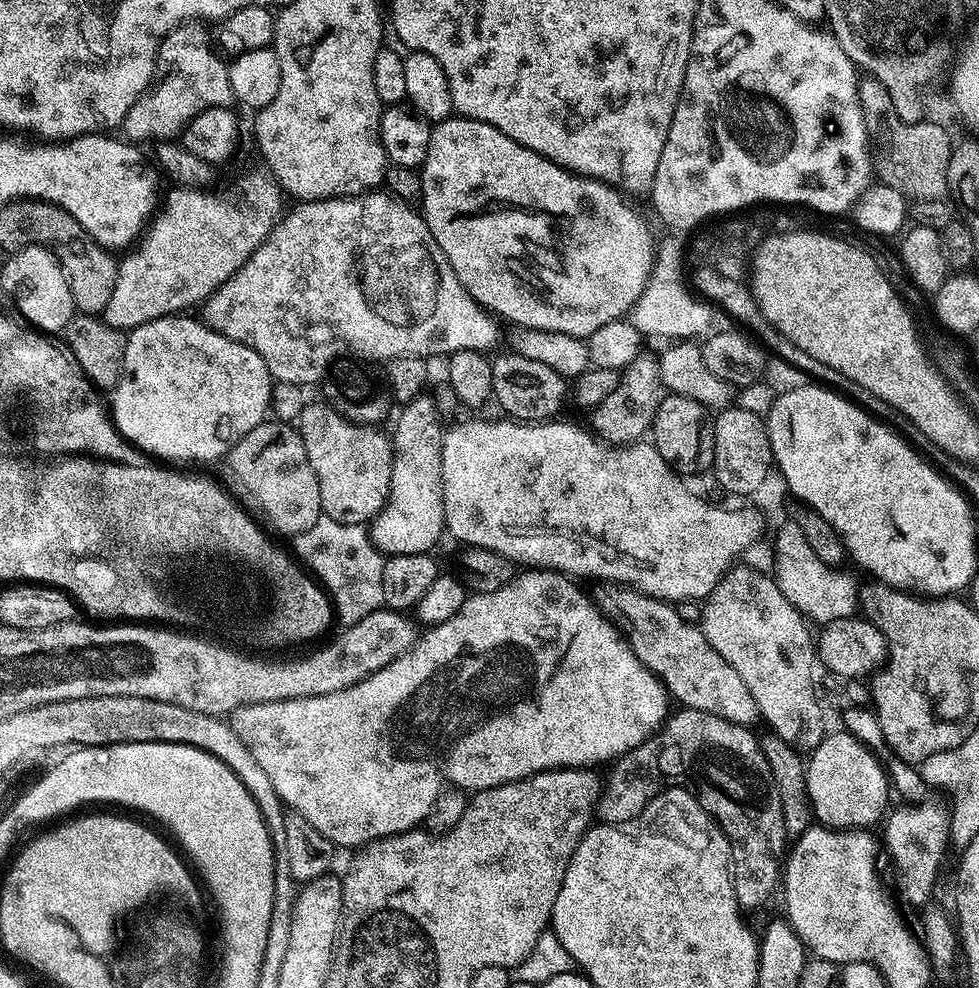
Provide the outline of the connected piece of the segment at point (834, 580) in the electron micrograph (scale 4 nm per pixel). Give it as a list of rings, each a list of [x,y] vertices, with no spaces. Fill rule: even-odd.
[[[791,520],[785,521],[774,538],[774,578],[783,594],[791,604],[809,619],[825,621],[832,612],[840,617],[853,616],[860,606],[860,586],[857,579],[849,572],[826,565],[810,547],[810,542],[798,525]],[[820,588],[828,588],[828,592],[820,592]],[[839,604],[848,604],[848,608],[840,608]]]

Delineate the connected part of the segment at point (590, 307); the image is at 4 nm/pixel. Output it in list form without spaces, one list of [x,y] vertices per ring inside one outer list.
[[[459,114],[441,120],[433,127],[430,146],[426,150],[426,158],[419,173],[422,182],[419,203],[424,204],[422,215],[426,226],[430,234],[434,234],[434,242],[438,242],[442,254],[446,254],[458,282],[462,282],[464,289],[476,299],[481,308],[495,314],[501,321],[510,320],[510,324],[514,326],[554,330],[558,334],[570,334],[581,338],[592,336],[601,326],[606,326],[606,322],[614,322],[631,313],[652,269],[654,236],[652,240],[652,232],[648,229],[647,222],[640,220],[639,214],[630,205],[624,204],[625,197],[617,189],[608,187],[601,180],[592,180],[589,176],[567,172],[562,166],[550,162],[550,158],[506,138],[502,130]]]

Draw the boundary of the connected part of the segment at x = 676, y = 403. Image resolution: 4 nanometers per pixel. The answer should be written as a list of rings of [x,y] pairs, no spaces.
[[[665,395],[652,419],[650,443],[662,458],[681,477],[689,478],[695,472],[709,471],[714,458],[714,434],[709,409],[703,408],[694,398]]]

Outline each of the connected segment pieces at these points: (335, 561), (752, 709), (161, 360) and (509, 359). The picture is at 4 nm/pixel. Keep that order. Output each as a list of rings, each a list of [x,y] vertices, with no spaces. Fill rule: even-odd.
[[[321,515],[310,528],[293,537],[292,544],[297,556],[325,588],[337,619],[343,627],[361,621],[366,614],[383,607],[382,566],[385,557],[372,544],[371,535],[363,525],[334,522]]]
[[[600,582],[593,588],[596,589],[591,589],[590,595],[595,600],[597,608],[620,629],[624,639],[634,650],[634,654],[658,677],[660,683],[667,688],[669,697],[675,703],[677,700],[677,705],[702,710],[718,718],[726,718],[726,722],[745,726],[752,726],[755,720],[761,719],[758,702],[754,702],[754,698],[750,695],[750,686],[742,682],[738,670],[734,670],[734,666],[730,666],[730,662],[726,662],[726,658],[722,658],[722,654],[718,654],[718,650],[714,650],[710,642],[706,642],[704,633],[697,625],[683,621],[671,603],[656,600],[645,592],[637,592],[635,588],[611,582]]]
[[[173,314],[171,316],[160,316],[156,320],[151,320],[145,324],[139,324],[137,328],[131,329],[127,333],[128,350],[124,357],[122,374],[118,387],[111,393],[110,415],[117,430],[121,435],[135,446],[142,446],[143,451],[149,457],[161,456],[164,460],[216,460],[226,457],[231,448],[253,430],[263,423],[269,415],[272,406],[272,386],[273,378],[266,362],[248,344],[234,342],[214,330],[210,330],[199,319],[191,320],[188,314]]]
[[[505,350],[501,356],[493,355],[492,361],[492,395],[495,403],[500,403],[501,413],[507,414],[511,419],[517,422],[548,422],[553,419],[552,416],[564,404],[566,400],[566,388],[564,392],[565,377],[559,376],[550,366],[543,362],[534,362],[534,358],[522,358],[522,354],[511,350]]]

